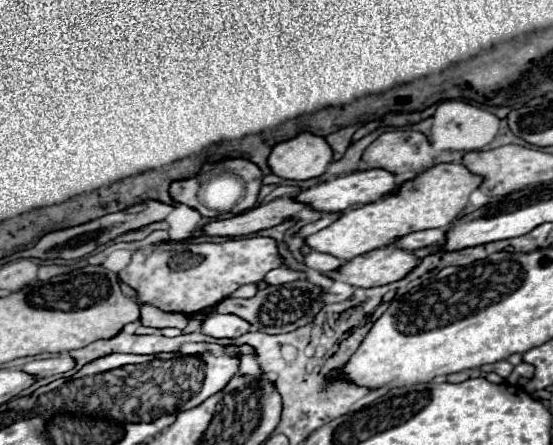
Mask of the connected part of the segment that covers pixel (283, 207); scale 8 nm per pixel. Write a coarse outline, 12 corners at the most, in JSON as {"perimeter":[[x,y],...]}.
{"perimeter":[[281,197],[211,221],[203,233],[245,237],[275,227],[309,205]]}

